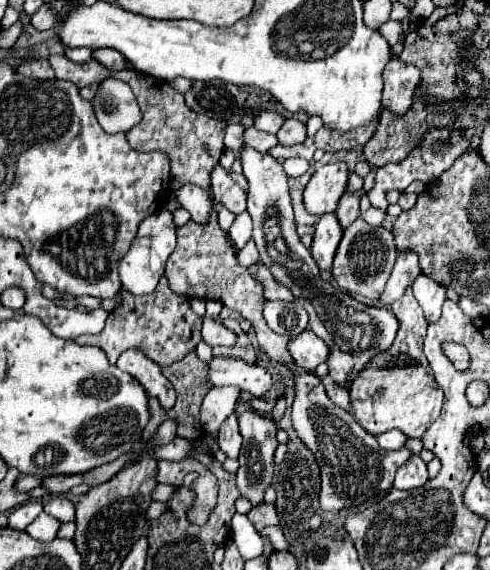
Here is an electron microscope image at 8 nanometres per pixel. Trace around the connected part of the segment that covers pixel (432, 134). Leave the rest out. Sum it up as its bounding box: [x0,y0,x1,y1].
[368,128,470,208]

